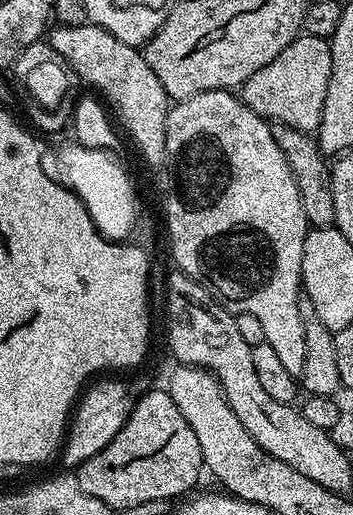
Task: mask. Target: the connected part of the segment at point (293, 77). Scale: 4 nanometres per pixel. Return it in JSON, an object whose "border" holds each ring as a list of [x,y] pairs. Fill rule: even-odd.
{"border":[[[302,33],[291,41],[291,45],[287,45],[287,49],[283,49],[283,53],[279,53],[279,57],[275,57],[275,61],[263,65],[263,69],[255,69],[255,73],[251,73],[251,77],[247,77],[247,81],[239,88],[239,98],[259,118],[270,124],[282,123],[289,125],[291,129],[313,133],[321,123],[323,101],[327,97],[327,81],[331,81],[329,40]]]}

